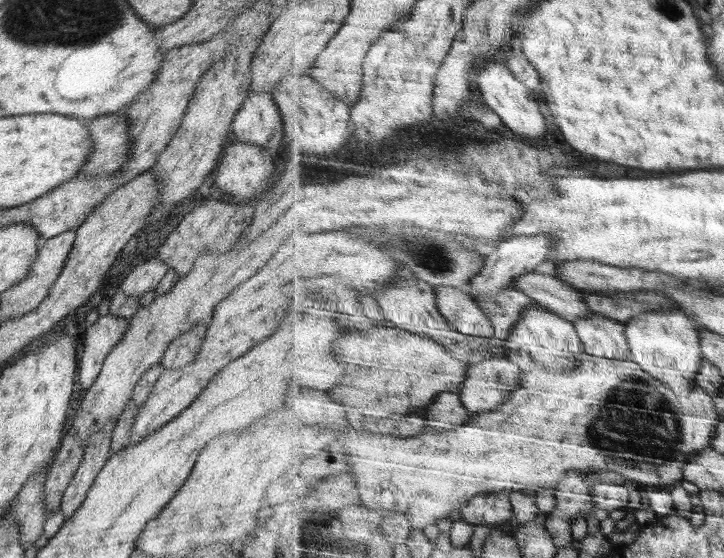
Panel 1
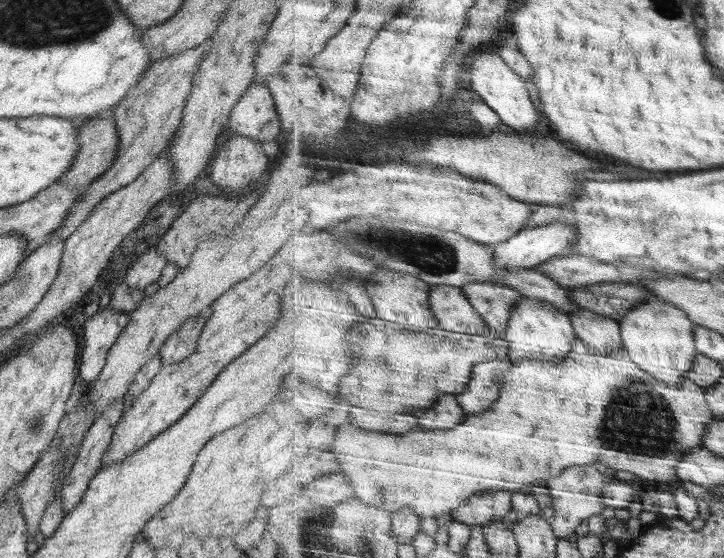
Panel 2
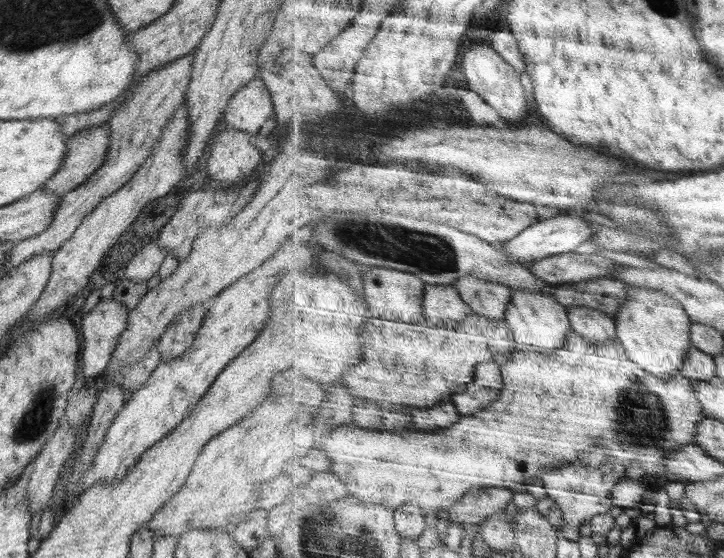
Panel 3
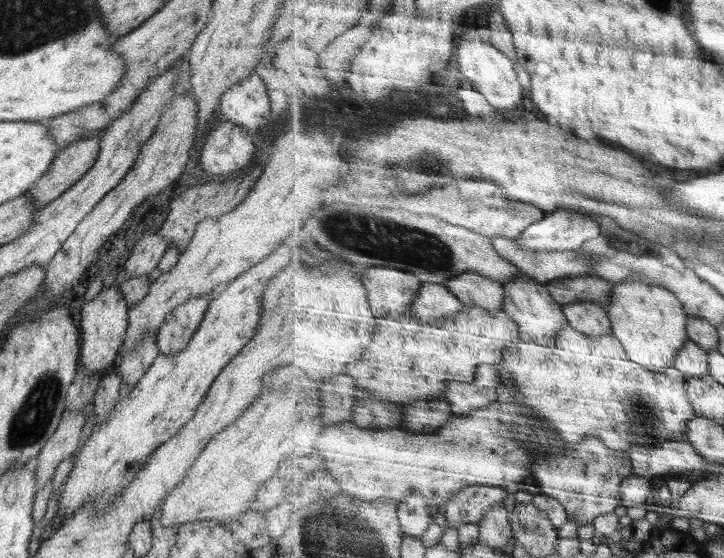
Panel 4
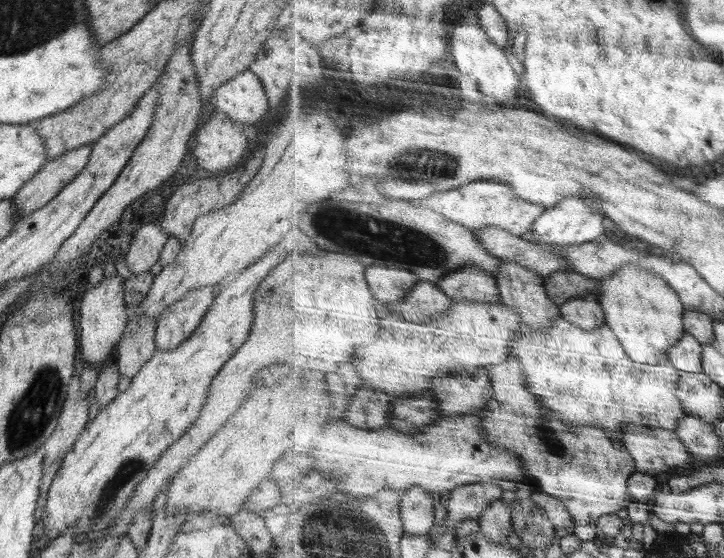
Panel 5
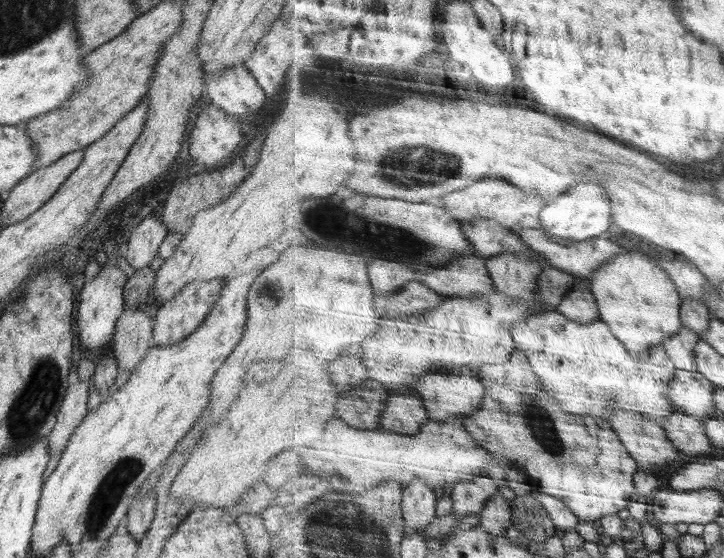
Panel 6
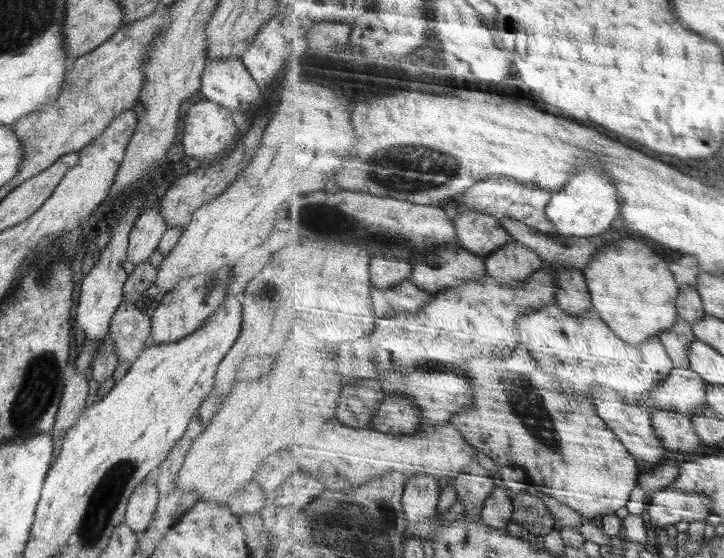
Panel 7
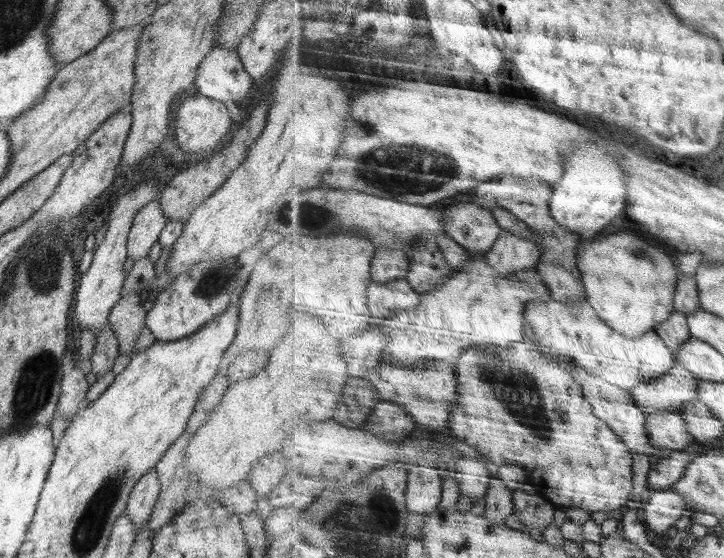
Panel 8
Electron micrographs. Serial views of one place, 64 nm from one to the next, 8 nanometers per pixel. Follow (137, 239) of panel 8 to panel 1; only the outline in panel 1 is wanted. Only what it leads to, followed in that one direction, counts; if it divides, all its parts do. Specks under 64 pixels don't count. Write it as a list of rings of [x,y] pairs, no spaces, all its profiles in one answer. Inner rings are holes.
[[[158,258],[144,260],[144,262],[136,265],[128,276],[123,280],[120,290],[126,296],[136,296],[140,299],[146,296],[148,292],[152,292],[160,284],[160,280],[164,278],[168,272],[168,265],[160,262]]]

